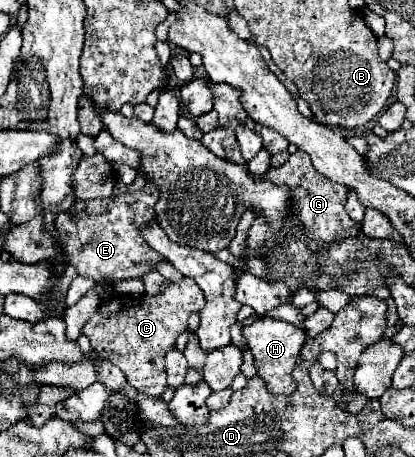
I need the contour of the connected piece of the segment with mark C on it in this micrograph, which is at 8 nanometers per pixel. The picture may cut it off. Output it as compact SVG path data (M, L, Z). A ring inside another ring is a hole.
M184 278L178 284L168 282L160 296L114 296L110 304L102 304L96 316L84 324L82 334L90 338L92 348L98 348L98 352L110 352L106 358L126 374L128 382L136 390L150 396L160 396L166 388L164 356L170 348L174 348L178 334L188 328L188 318L200 312L204 304L206 300L198 284L190 278Z

